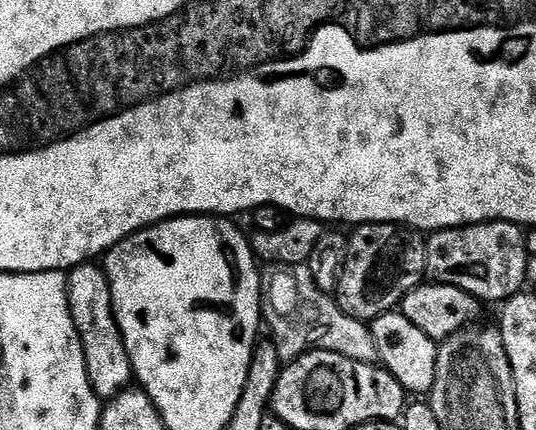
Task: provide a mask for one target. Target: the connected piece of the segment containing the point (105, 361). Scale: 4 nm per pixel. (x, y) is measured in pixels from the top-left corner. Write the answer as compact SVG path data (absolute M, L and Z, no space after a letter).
M92 261L73 267L67 272L67 277L70 317L82 341L88 380L94 393L100 396L101 400L107 401L119 391L125 390L134 379L130 357L126 353L126 345L122 341L122 333L118 329L118 321L112 308L110 281L103 266Z

